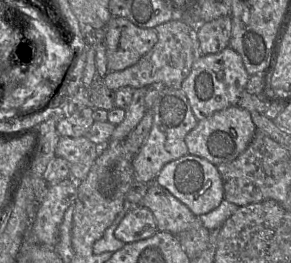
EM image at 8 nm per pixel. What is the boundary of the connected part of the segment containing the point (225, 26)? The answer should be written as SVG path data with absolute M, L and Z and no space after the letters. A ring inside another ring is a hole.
M222 16L197 25L197 38L202 55L217 54L229 47L231 30L230 16Z

